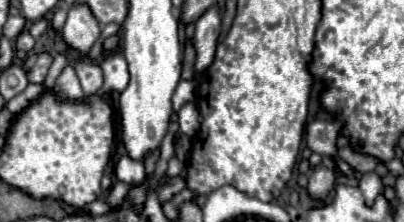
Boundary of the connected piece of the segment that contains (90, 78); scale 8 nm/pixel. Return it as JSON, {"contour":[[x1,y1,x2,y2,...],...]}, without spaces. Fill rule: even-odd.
{"contour":[[76,61,76,73,86,95,94,95,102,87,102,69,90,61]]}

